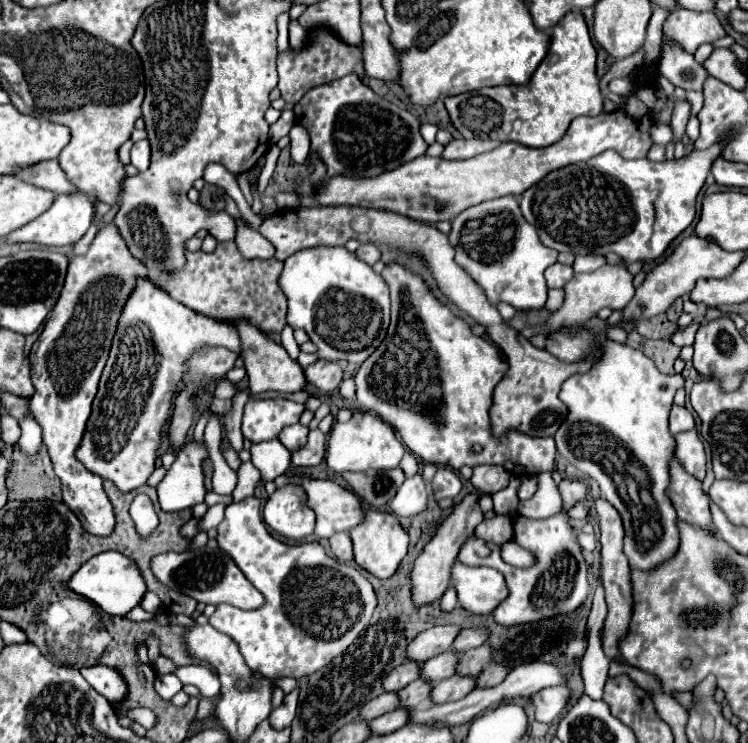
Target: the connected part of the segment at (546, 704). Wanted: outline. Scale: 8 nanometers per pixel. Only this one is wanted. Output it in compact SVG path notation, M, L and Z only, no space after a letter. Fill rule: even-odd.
M558 685L558 687L546 687L530 697L530 703L534 705L536 711L536 721L540 723L552 723L564 709L568 701L568 687Z

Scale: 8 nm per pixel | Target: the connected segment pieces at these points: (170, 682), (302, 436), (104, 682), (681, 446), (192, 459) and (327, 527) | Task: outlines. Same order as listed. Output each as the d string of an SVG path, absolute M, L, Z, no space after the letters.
M158 675L154 681L154 689L162 699L172 699L180 689L182 689L182 681L176 675Z
M296 423L296 425L292 425L292 427L286 427L286 429L278 435L278 439L282 441L282 445L284 445L288 451L296 451L296 449L304 447L306 437L308 437L308 427L304 427L304 425L300 425L300 423Z
M94 665L94 667L82 667L82 677L96 689L100 695L104 695L110 703L118 703L128 693L128 685L124 683L124 677L106 665Z
M696 429L682 431L674 439L676 439L676 457L690 475L696 475L696 479L702 481L706 475L707 458L704 445L696 435Z
M196 441L186 443L176 451L176 461L158 483L158 501L160 507L168 513L182 511L202 503L206 497L202 461L208 457L206 445Z
M276 477L274 479L276 487L282 487L284 483L300 483L308 495L308 507L316 513L316 529L314 535L318 539L330 539L334 533L340 531L350 531L352 527L360 525L366 517L366 507L362 507L362 501L348 489L340 487L334 481L322 481L322 479L304 479L304 477Z

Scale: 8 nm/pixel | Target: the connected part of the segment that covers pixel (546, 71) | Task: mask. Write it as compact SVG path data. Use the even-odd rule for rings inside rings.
M578 11L564 15L564 19L552 27L548 55L542 59L534 75L526 85L500 85L484 87L478 91L446 97L444 105L450 113L454 127L466 139L496 139L496 141L516 141L526 147L548 147L560 141L574 117L580 115L600 115L604 97L598 87L596 77L596 49L592 45L584 17Z

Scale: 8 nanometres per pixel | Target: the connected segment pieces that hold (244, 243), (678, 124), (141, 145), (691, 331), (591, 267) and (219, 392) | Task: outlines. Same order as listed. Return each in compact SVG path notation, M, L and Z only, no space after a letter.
M242 219L236 221L238 223L238 231L236 231L236 245L240 249L240 253L244 253L244 257L274 257L274 247L272 243L268 243L268 239L264 239L258 231L252 231Z
M688 99L676 101L674 111L672 111L672 123L670 123L670 127L672 127L672 131L674 131L674 143L680 141L680 137L684 135L688 117L690 117L690 103L688 103Z
M146 139L136 141L132 145L132 151L130 151L130 165L134 165L138 171L146 171L148 169L148 163L150 163L148 141Z
M690 325L690 327L686 327L686 329L676 331L670 341L672 341L674 345L678 345L678 347L692 345L692 343L694 343L694 335L696 335L696 327L698 327L698 325Z
M578 255L572 263L572 269L574 269L574 273L590 273L590 271L596 271L598 267L602 267L604 263L606 263L606 259L600 255Z
M222 379L222 381L218 381L218 383L216 383L214 395L216 395L218 399L232 399L232 397L234 397L234 393L236 393L236 389L234 389L234 385L232 385L230 381Z

